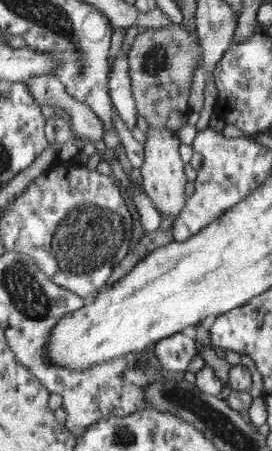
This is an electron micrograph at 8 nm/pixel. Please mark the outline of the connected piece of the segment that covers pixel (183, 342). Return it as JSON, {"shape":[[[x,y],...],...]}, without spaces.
{"shape":[[[185,331],[156,341],[155,354],[164,369],[186,373],[198,351],[193,335]]]}

